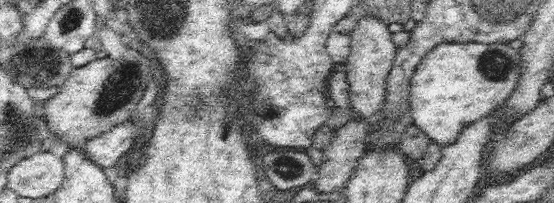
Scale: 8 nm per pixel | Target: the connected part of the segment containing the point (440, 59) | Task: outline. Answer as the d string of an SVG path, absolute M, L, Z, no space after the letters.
M452 42L438 44L428 52L417 65L410 82L408 96L409 118L423 134L439 145L455 142L463 128L485 118L488 114L501 108L511 92L517 88L521 66L521 50L512 48L509 43Z

